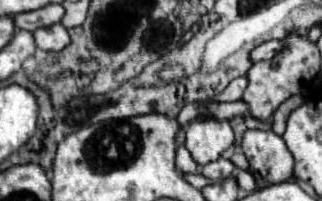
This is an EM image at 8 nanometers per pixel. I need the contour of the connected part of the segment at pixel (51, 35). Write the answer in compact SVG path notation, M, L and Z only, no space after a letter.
M56 23L50 27L36 29L34 41L36 41L38 49L42 49L42 51L60 51L70 43L70 35L60 23Z

